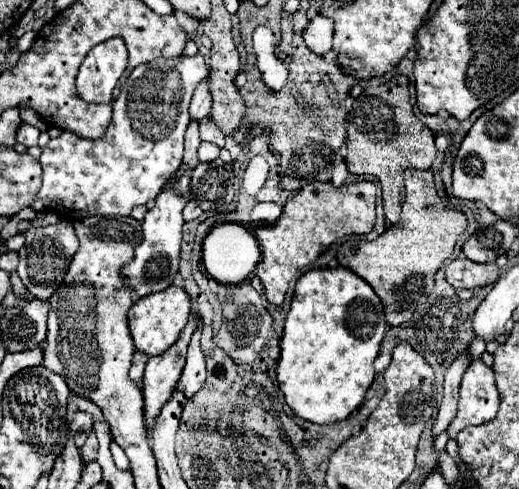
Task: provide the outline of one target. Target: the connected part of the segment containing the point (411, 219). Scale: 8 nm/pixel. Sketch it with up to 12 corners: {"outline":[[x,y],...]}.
{"outline":[[404,171],[398,225],[346,241],[398,327],[434,287],[466,215],[436,195],[432,171]]}

